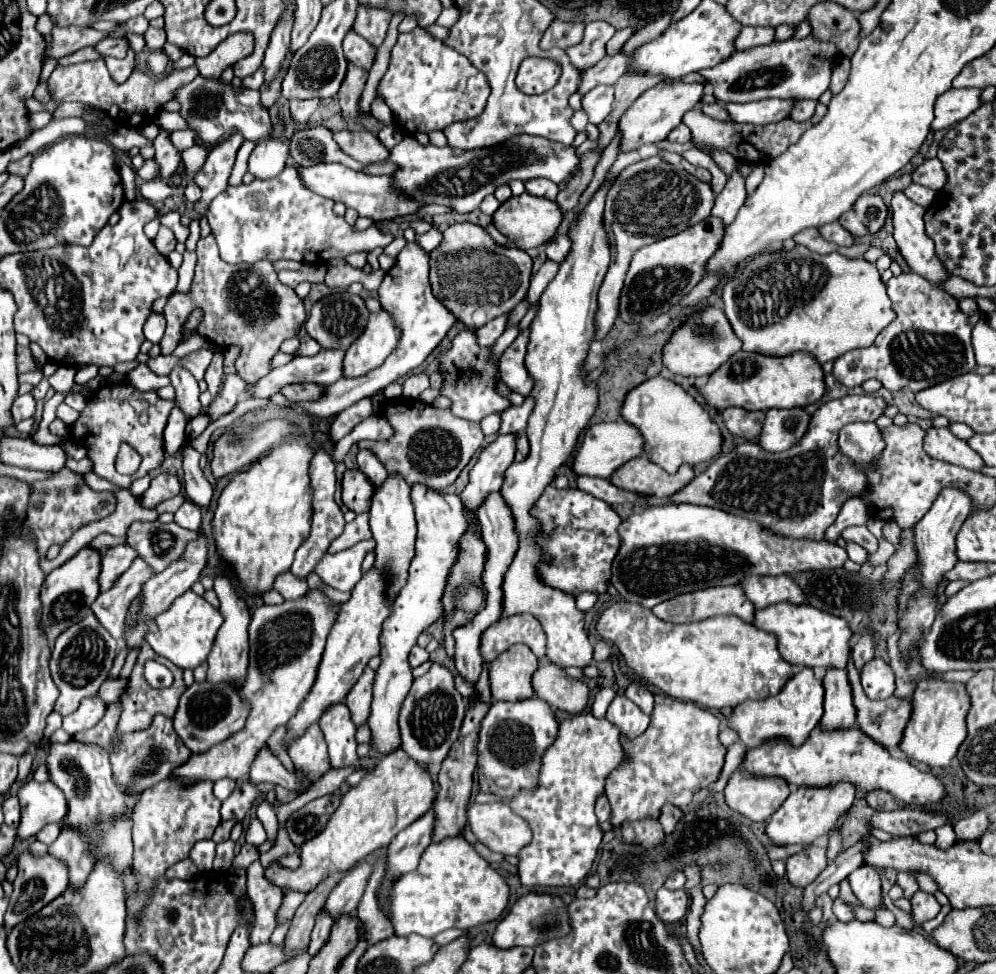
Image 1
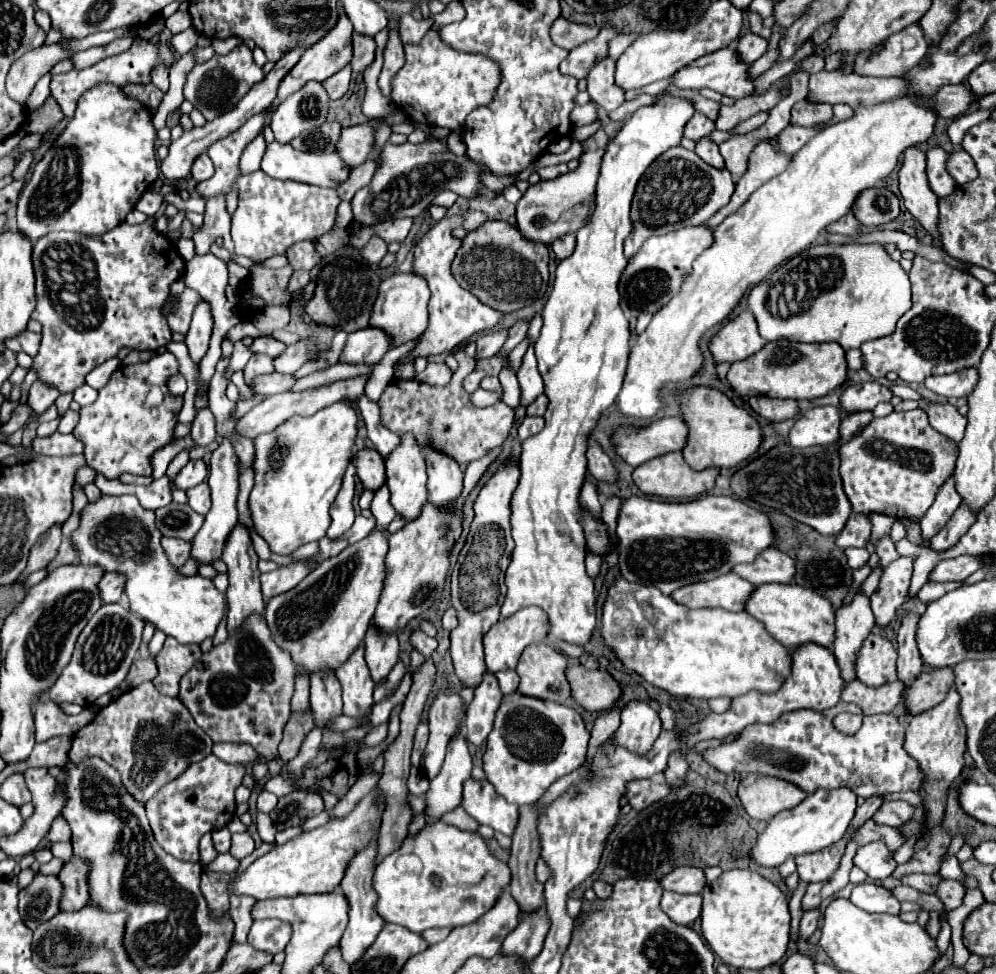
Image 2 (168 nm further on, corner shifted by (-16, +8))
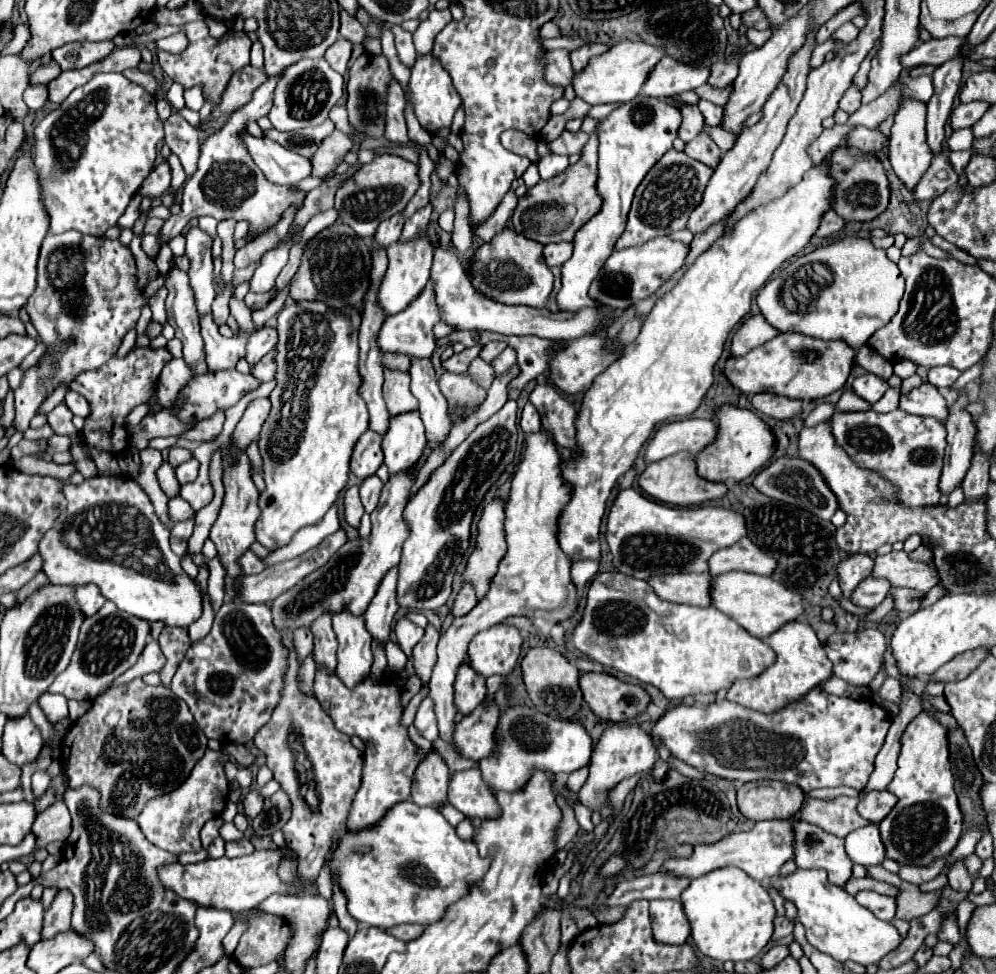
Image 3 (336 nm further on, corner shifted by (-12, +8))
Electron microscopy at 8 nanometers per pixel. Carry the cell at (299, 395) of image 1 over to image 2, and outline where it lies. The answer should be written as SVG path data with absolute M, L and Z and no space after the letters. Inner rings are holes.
M272 372L272 374L262 374L262 376L252 378L250 388L252 388L254 394L272 396L272 394L286 392L292 384L294 384L294 378L292 378L292 376L280 374L280 372Z

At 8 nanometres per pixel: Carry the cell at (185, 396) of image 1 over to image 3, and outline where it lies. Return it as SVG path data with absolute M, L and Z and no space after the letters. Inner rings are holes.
M198 226L190 228L186 234L186 256L190 260L190 268L188 268L188 278L190 278L190 288L194 290L194 300L196 300L196 308L198 308L198 316L206 316L210 314L210 306L212 300L216 296L216 288L214 288L214 266L212 266L212 242L214 238L200 230Z

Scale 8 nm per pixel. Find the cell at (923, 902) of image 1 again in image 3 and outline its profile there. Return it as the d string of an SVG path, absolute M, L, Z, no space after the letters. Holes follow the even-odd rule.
M962 862L954 864L954 868L948 874L948 880L950 880L950 888L956 892L970 892L972 888L972 876L968 874Z

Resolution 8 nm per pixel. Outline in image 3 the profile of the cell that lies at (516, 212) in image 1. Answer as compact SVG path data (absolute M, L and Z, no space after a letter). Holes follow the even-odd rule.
M594 132L582 148L580 160L576 164L570 164L568 170L564 170L556 178L540 180L536 186L528 188L526 196L518 200L512 216L516 232L540 244L570 242L574 238L574 234L600 210L600 196L596 194L596 150L598 138Z

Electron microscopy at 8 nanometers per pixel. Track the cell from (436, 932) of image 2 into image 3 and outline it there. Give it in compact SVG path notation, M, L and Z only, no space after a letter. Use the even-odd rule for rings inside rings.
M408 924L408 926L394 926L392 930L388 930L392 936L404 940L404 942L412 942L416 938L422 936L424 926L416 926L416 924Z

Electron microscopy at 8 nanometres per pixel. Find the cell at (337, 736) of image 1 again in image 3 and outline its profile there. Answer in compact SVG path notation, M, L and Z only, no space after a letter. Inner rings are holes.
M340 612L332 618L332 628L338 640L336 676L344 682L346 688L358 686L368 678L374 660L370 648L372 638L368 630L364 630L364 618Z

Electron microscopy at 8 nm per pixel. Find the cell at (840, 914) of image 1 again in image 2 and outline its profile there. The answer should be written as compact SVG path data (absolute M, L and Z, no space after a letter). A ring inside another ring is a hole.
M862 882L852 890L850 902L854 902L864 912L886 912L886 914L900 914L900 902L890 894L888 888L874 884L874 882Z

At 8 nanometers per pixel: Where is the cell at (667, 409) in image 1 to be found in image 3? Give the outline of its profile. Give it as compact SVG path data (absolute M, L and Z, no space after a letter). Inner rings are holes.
M722 404L720 408L716 408L714 422L718 426L714 442L696 454L698 476L712 482L726 482L728 478L740 482L746 476L762 470L770 462L776 450L774 434L770 432L770 426L762 418L758 418L754 412L738 408L734 404Z

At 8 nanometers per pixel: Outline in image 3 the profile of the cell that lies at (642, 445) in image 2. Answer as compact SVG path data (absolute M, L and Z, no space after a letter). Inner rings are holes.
M688 418L662 424L656 430L654 438L648 442L648 448L644 450L644 460L656 462L682 450L698 454L704 446L712 442L714 434L716 434L716 424L712 420Z

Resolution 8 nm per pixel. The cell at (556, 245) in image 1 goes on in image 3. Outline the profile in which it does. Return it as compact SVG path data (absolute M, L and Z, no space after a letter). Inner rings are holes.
M558 242L544 246L544 260L548 266L562 266L572 256L572 242Z

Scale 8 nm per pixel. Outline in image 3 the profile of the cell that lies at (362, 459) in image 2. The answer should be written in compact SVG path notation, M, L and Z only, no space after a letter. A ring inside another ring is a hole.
M368 430L366 434L360 436L360 440L354 446L352 460L350 460L350 472L358 476L360 480L366 480L368 476L374 476L376 470L382 466L382 450L380 450L382 438L378 434L372 434Z

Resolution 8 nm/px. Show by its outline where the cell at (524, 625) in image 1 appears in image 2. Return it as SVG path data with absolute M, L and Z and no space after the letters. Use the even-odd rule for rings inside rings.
M528 606L524 610L518 610L516 614L512 614L510 618L502 618L498 620L486 634L484 634L484 654L486 654L486 666L492 674L500 672L500 670L514 670L518 664L518 658L522 654L522 650L534 642L540 642L548 636L548 618L546 614L536 608L536 606Z

